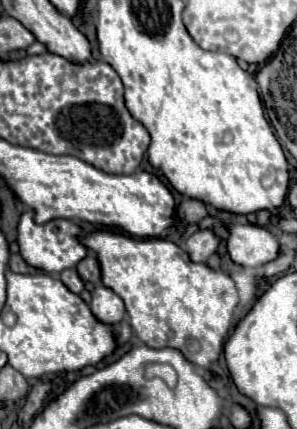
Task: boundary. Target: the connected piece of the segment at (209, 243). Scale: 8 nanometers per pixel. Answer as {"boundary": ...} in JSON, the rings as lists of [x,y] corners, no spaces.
{"boundary":[[[200,229],[186,239],[190,259],[196,263],[204,263],[212,253],[216,253],[218,243],[220,239],[212,229]]]}

